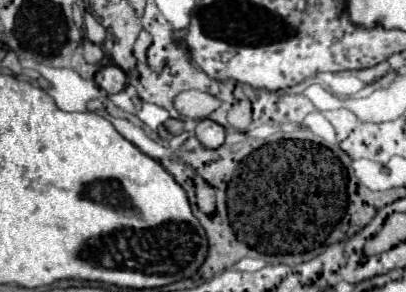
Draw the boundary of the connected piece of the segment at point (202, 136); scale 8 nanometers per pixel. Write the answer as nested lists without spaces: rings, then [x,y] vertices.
[[[201,119],[195,127],[195,135],[201,141],[203,147],[207,149],[217,149],[225,141],[225,127],[211,121],[211,119]]]

